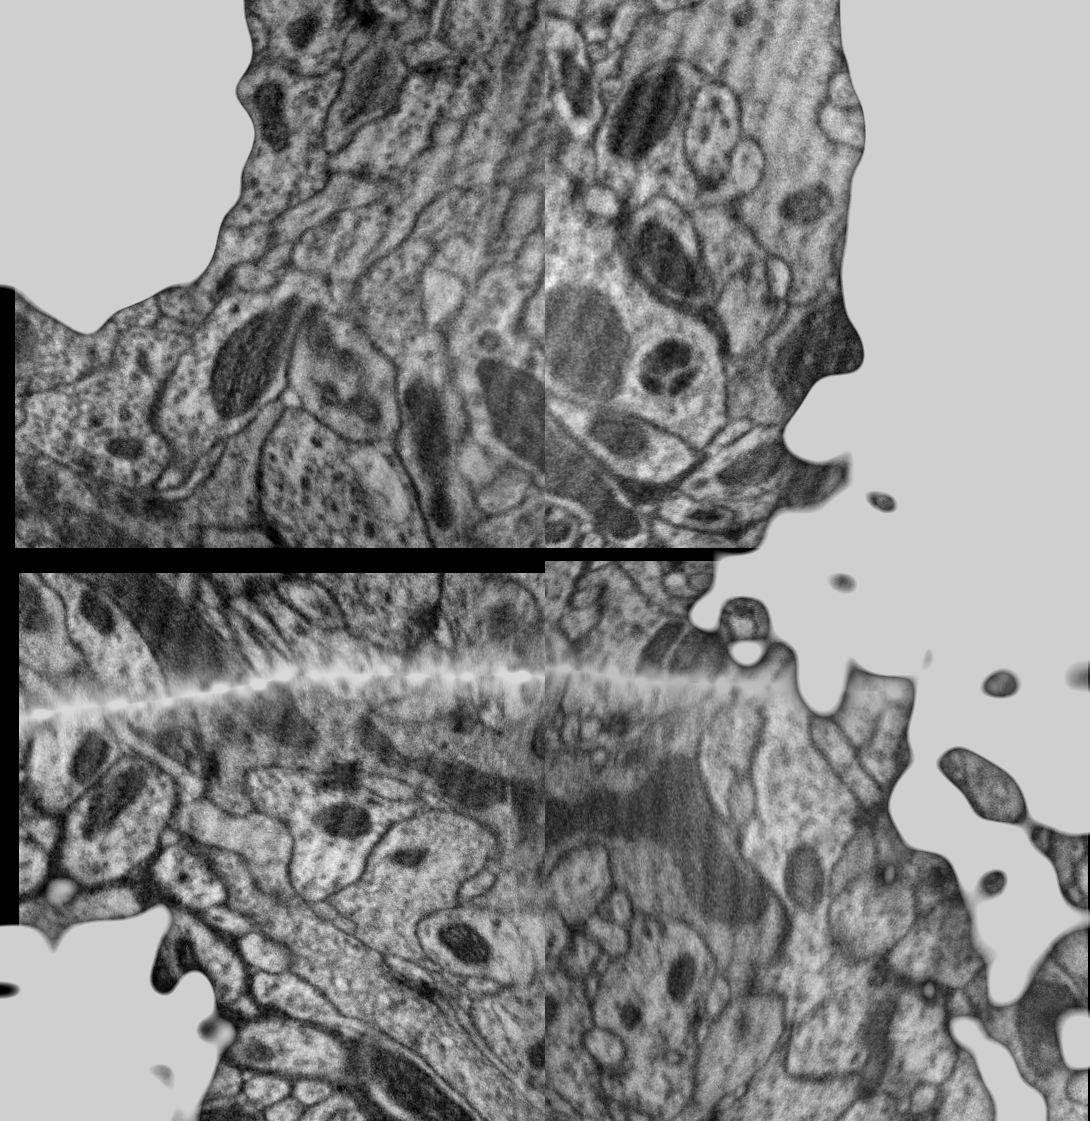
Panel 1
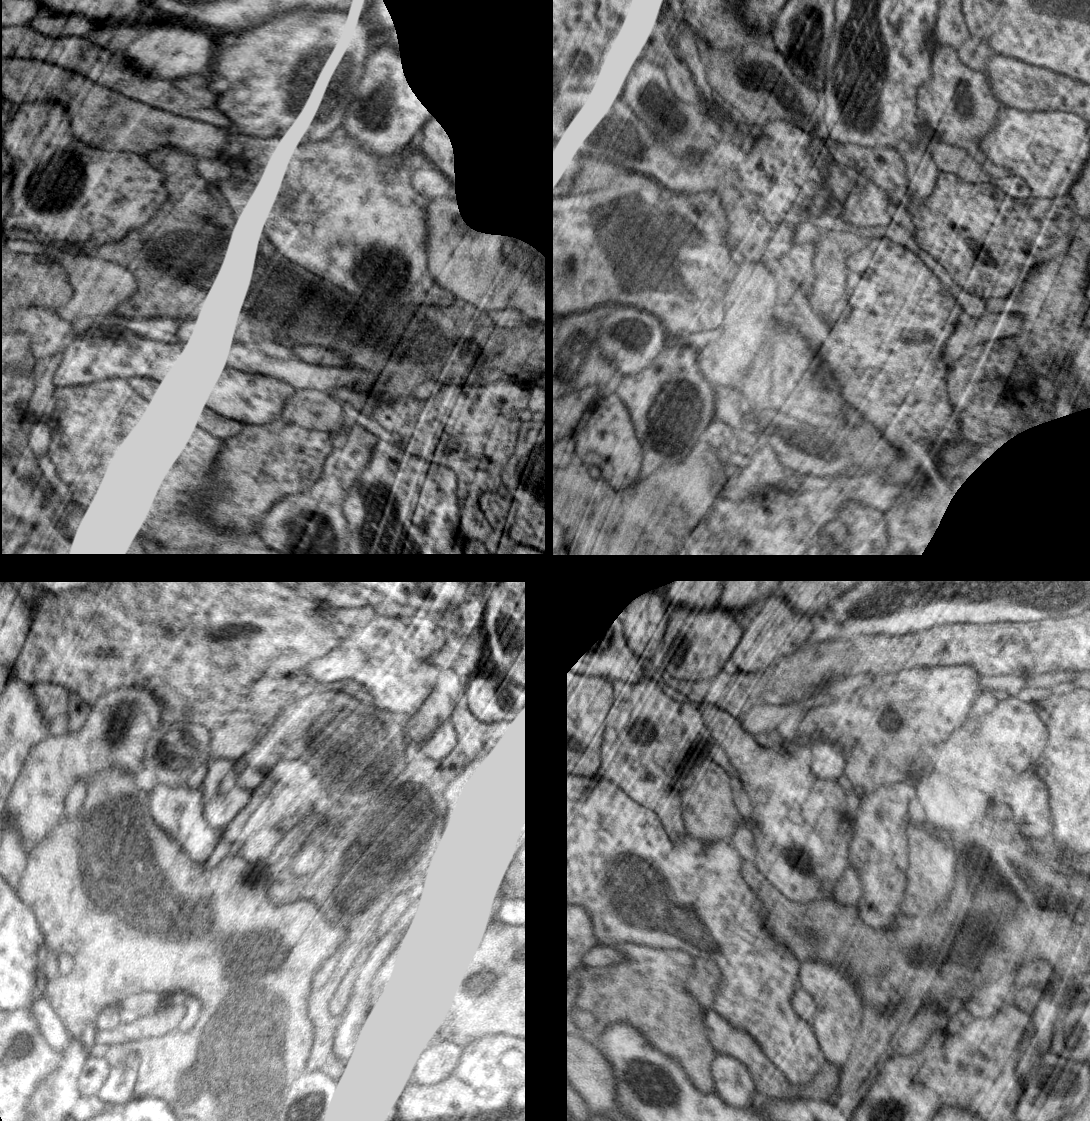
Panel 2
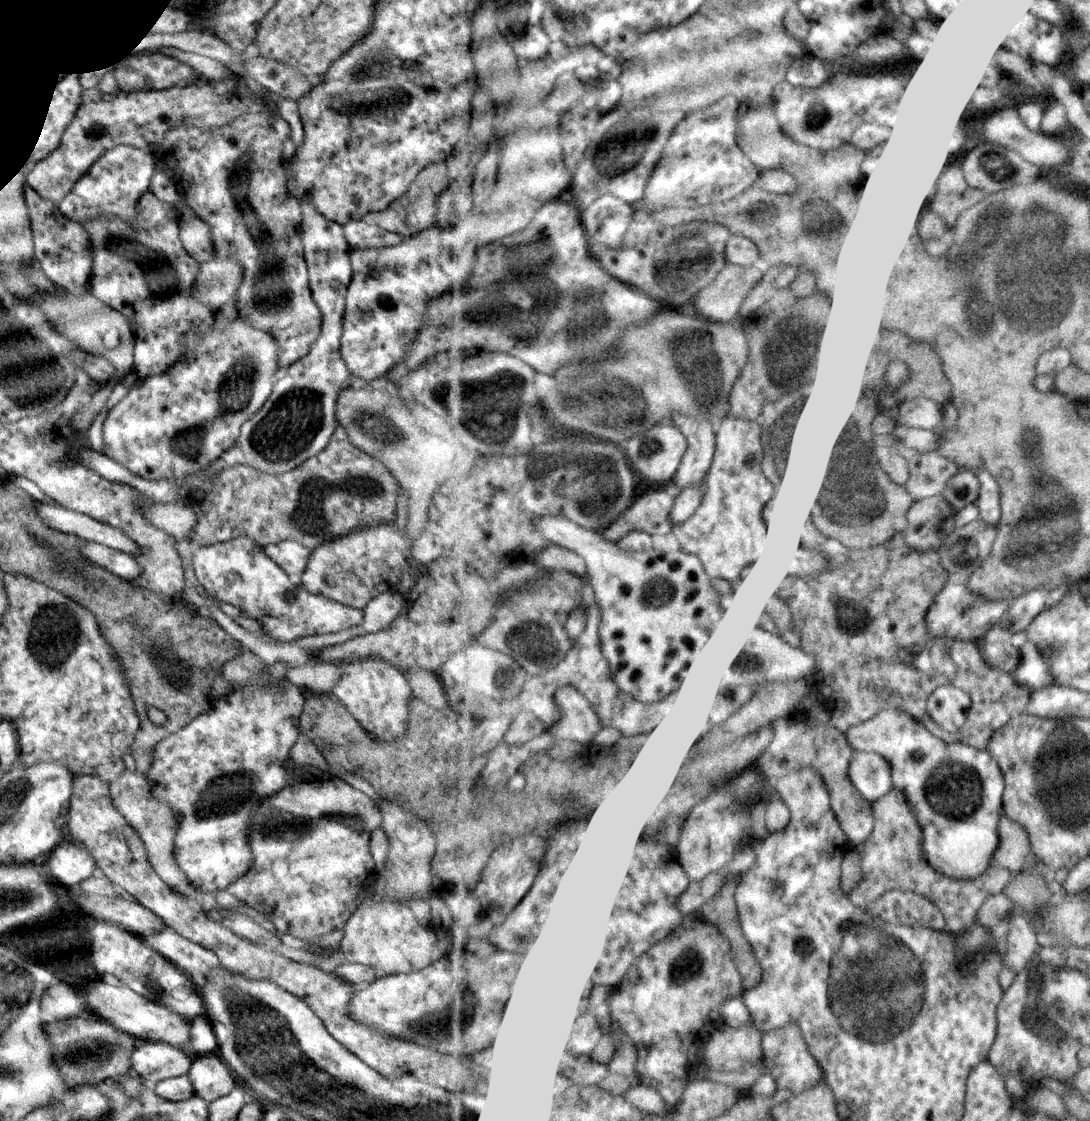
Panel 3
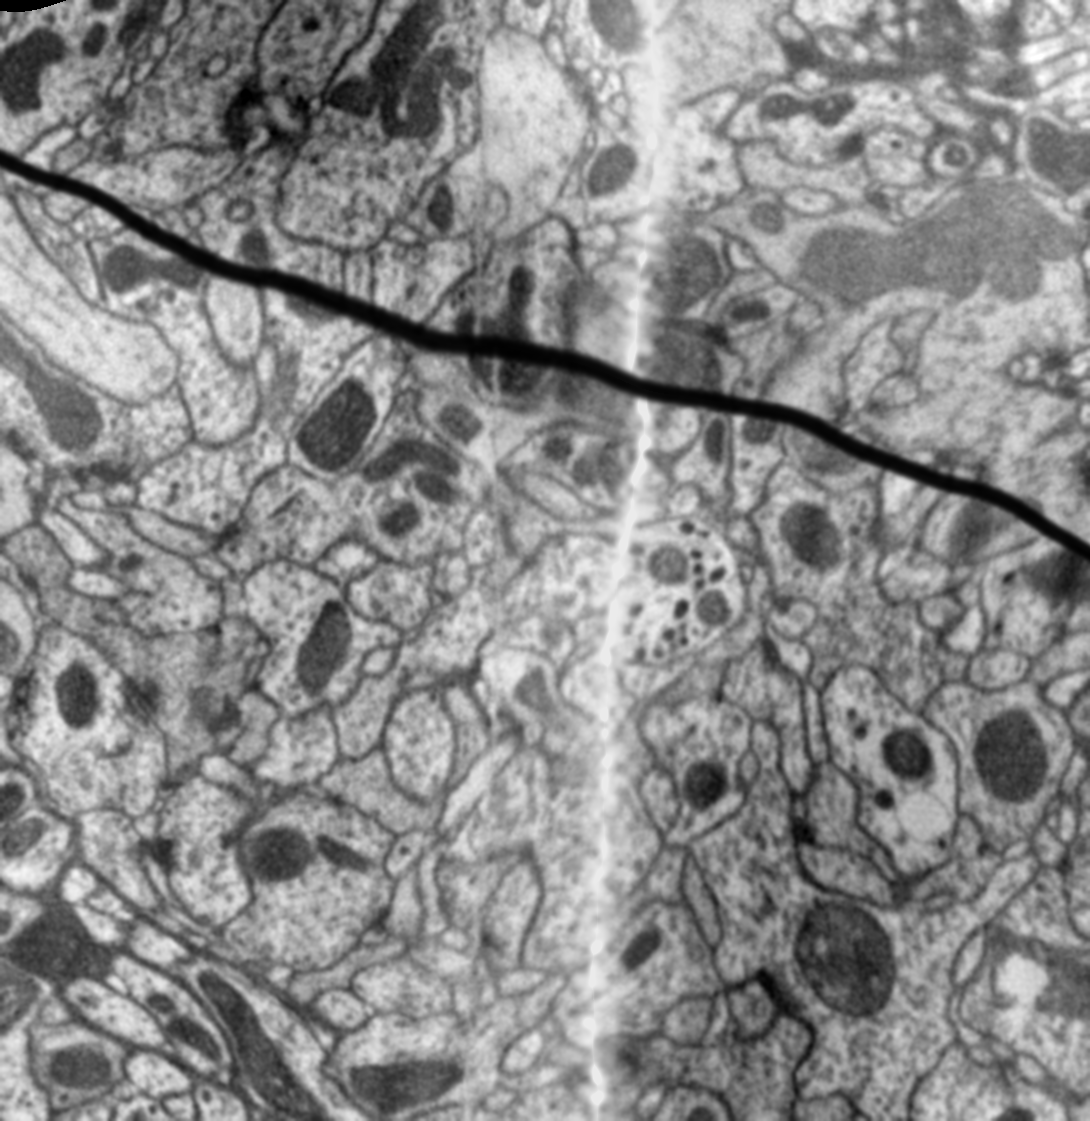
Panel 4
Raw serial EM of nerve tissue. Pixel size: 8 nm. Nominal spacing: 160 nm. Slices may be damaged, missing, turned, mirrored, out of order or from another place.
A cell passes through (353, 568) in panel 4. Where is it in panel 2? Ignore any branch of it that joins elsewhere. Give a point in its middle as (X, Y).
(211, 421)

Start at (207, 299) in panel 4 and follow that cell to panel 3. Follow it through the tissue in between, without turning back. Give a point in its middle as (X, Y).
(217, 281)

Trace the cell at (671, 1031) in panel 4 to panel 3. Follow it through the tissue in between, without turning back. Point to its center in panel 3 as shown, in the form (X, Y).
(728, 1049)

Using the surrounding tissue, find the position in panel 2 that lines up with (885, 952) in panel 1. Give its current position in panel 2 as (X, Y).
(613, 910)

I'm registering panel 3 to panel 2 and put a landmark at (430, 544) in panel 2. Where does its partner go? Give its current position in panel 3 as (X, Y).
(194, 373)

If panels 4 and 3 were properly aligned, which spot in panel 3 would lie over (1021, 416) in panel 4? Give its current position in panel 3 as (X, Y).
(1046, 441)

